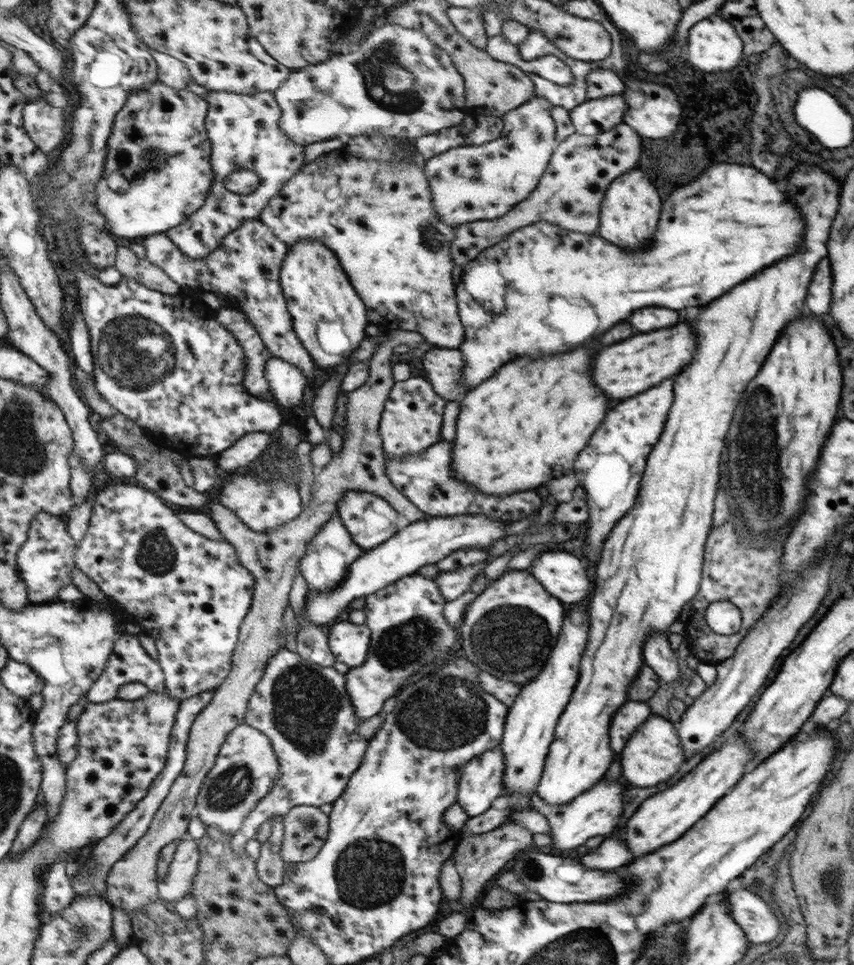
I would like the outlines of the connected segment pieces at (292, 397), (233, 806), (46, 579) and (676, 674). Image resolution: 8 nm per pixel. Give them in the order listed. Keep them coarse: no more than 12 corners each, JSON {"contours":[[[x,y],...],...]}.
{"contours":[[[280,357],[266,376],[274,396],[290,409],[304,402],[306,374]],[[245,722],[222,747],[196,815],[235,836],[274,790],[273,740]],[[61,516],[33,522],[19,564],[31,603],[73,583],[77,544]],[[668,634],[650,635],[643,655],[664,682],[680,678]]]}

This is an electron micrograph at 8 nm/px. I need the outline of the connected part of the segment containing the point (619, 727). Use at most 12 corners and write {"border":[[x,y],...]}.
{"border":[[626,701],[614,714],[614,752],[652,715],[646,702]]}

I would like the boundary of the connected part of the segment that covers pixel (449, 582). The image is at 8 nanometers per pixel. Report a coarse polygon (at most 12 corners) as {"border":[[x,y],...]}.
{"border":[[488,562],[456,572],[439,573],[438,582],[446,600],[456,600],[470,590]]}

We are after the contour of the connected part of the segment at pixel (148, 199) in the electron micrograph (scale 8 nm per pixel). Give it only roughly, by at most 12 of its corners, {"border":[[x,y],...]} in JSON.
{"border":[[156,81],[117,114],[99,207],[118,240],[217,181],[210,103]]}

